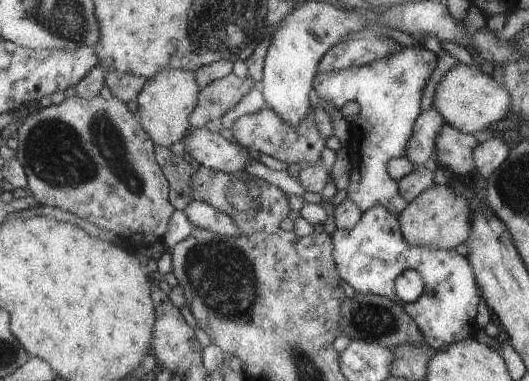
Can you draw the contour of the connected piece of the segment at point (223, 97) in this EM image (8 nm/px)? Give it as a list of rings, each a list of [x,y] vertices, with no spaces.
[[[232,72],[200,88],[197,106],[189,117],[195,129],[203,128],[205,122],[215,120],[231,110],[244,94],[258,87],[249,77],[237,77]]]

